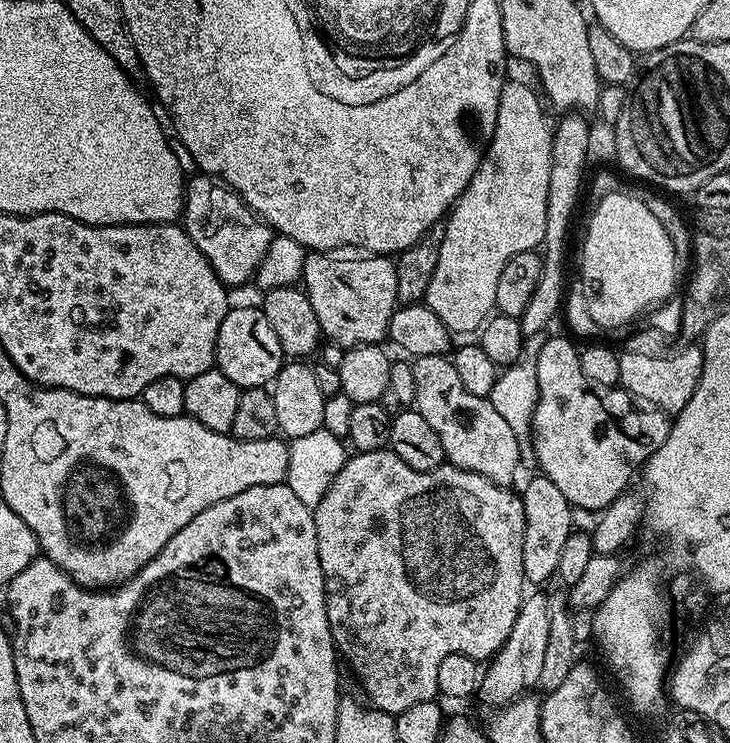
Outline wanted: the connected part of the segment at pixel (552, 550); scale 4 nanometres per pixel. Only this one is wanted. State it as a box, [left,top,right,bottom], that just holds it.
[519,474,574,586]

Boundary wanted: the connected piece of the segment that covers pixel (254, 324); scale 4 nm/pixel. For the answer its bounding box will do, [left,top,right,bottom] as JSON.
[215,307,285,390]

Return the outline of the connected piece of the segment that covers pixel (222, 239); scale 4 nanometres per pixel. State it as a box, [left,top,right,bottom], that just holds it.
[182,174,274,286]

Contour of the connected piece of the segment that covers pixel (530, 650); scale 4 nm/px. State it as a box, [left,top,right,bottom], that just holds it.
[478,590,550,706]

